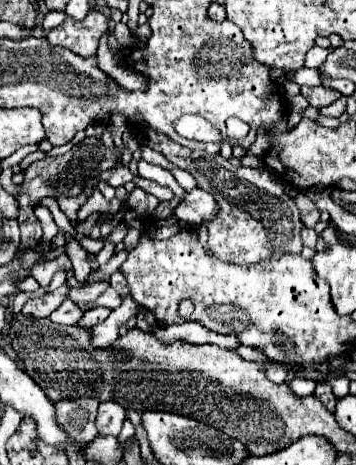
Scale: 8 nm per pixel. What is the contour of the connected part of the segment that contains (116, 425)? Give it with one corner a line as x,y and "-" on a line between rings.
105,401
99,405
99,413
97,413
97,429
99,435
119,435
121,427
125,421
125,409
115,403
115,401

